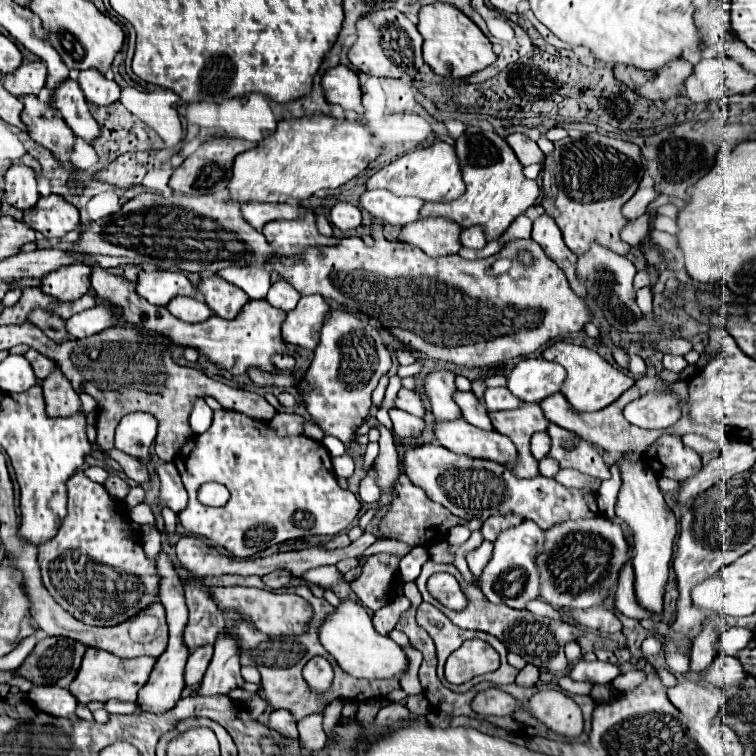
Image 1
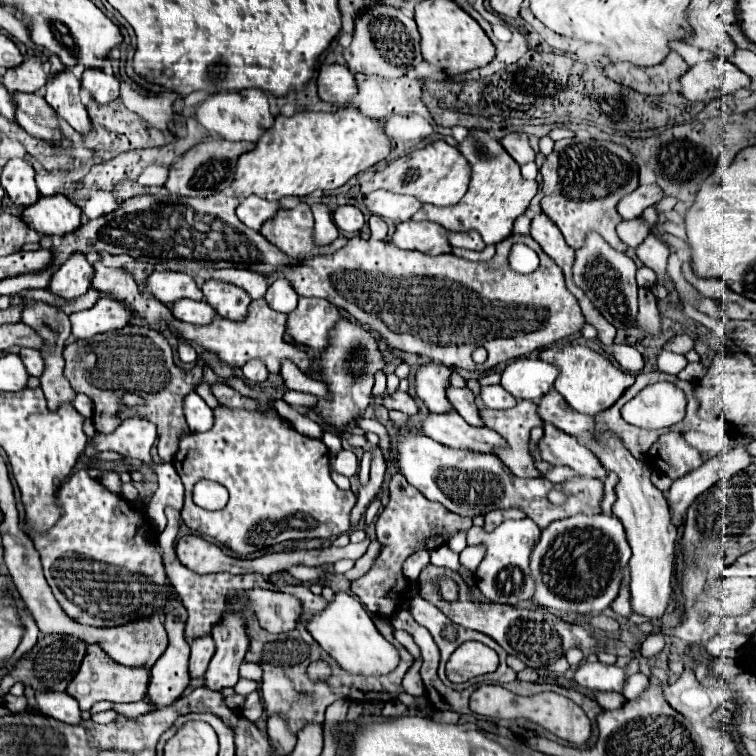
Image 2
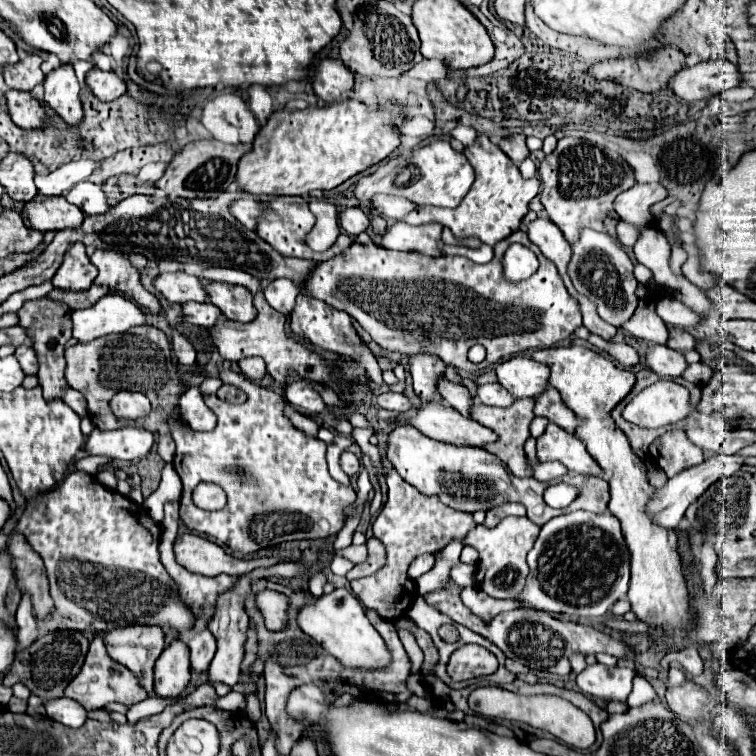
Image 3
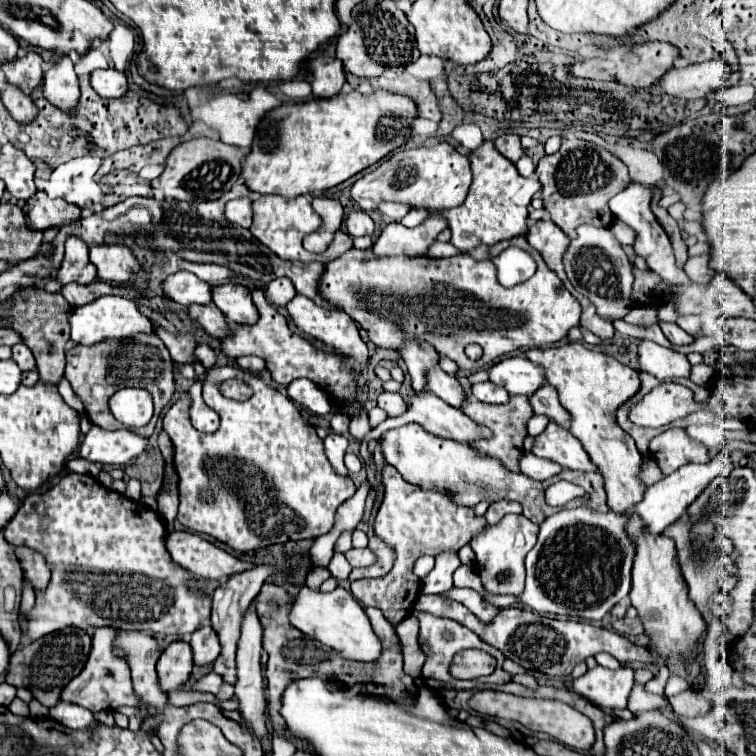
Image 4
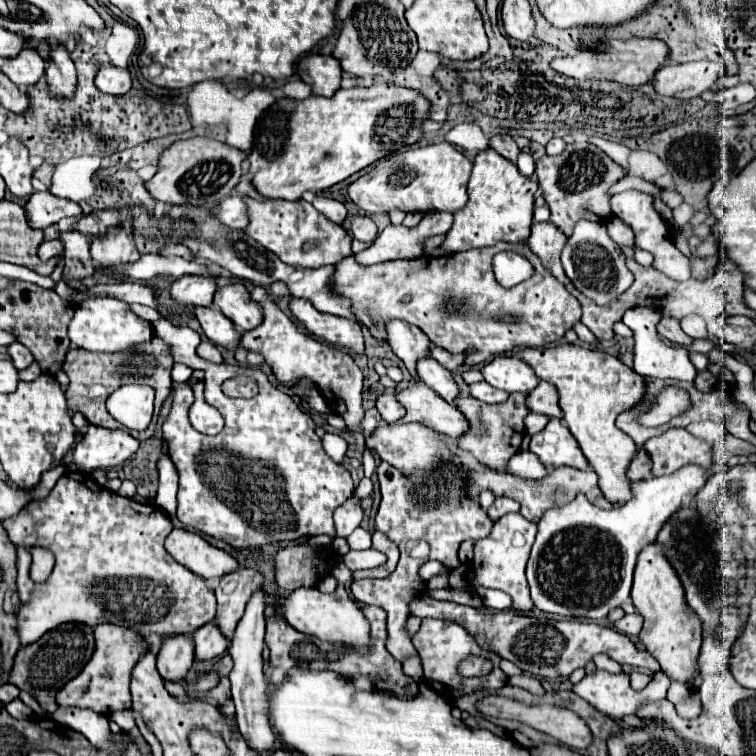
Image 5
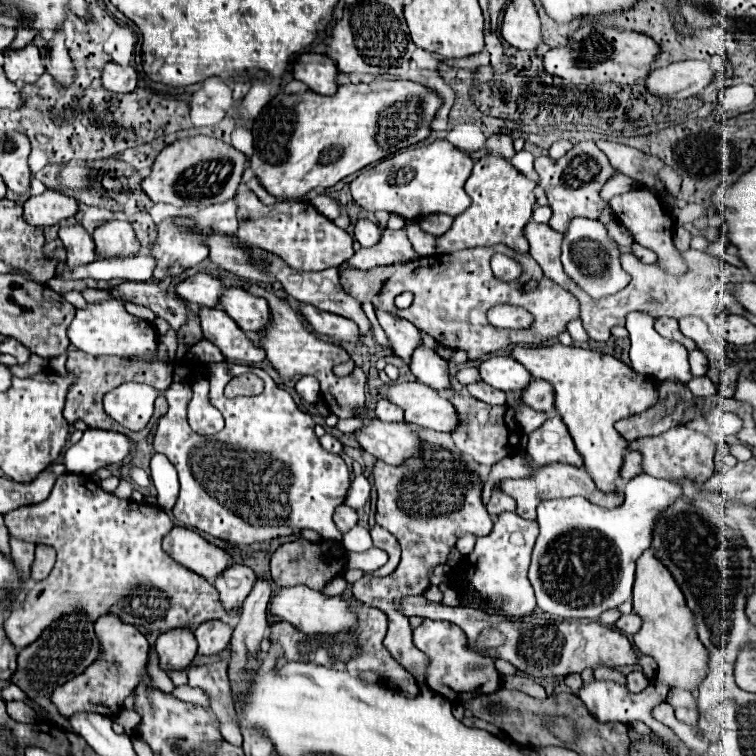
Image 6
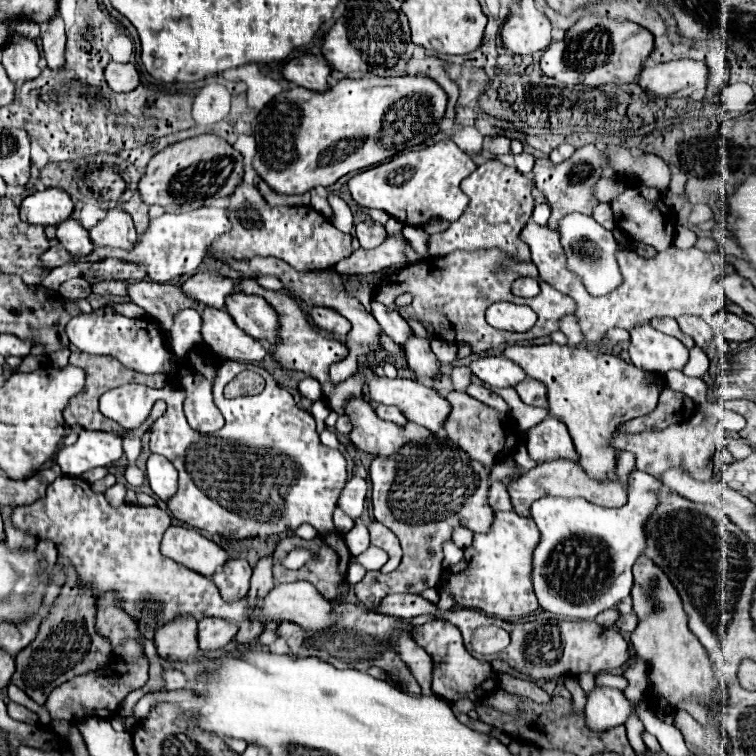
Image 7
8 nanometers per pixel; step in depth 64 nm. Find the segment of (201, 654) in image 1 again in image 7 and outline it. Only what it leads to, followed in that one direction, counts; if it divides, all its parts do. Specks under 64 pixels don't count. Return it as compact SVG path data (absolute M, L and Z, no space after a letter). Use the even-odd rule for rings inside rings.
M202 618L198 622L198 642L200 650L218 650L234 640L238 626L224 618Z

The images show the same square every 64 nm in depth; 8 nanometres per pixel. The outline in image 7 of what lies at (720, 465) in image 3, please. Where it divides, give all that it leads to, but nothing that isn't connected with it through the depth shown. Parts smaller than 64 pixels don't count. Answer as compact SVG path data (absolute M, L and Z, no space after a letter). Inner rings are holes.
M632 470L630 474L630 492L628 492L628 504L622 508L602 508L596 504L586 502L584 498L554 498L544 496L538 498L530 506L530 518L540 528L540 544L534 550L534 592L538 598L538 604L544 612L552 612L560 618L576 618L576 620L594 620L600 612L612 608L622 598L630 596L632 590L632 566L636 558L642 554L646 542L644 542L644 522L656 508L656 492L662 488L662 484L642 472Z

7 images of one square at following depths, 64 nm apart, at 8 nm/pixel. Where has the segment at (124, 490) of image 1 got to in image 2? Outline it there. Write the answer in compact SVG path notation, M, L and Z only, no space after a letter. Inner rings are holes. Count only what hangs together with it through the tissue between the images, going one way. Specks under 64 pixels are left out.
M104 472L102 478L100 478L100 484L104 484L110 492L114 494L120 494L120 476L116 472Z

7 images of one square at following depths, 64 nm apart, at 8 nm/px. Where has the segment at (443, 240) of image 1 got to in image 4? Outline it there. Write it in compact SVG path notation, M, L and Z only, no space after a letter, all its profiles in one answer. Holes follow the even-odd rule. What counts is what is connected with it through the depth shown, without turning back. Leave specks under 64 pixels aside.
M432 214L416 228L388 224L372 246L374 256L426 256L434 238L448 228L446 218Z

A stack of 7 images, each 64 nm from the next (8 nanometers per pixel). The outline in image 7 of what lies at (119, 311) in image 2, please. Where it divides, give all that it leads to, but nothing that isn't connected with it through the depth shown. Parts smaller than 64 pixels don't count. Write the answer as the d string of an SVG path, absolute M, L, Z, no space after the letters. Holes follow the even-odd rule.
M102 306L94 310L92 314L82 314L78 318L72 318L66 326L66 334L80 352L94 354L94 356L112 356L118 362L122 362L126 368L140 374L164 372L170 384L182 388L182 392L186 394L184 414L188 418L188 424L194 430L212 434L224 426L224 418L212 400L212 382L218 374L220 360L208 348L204 348L204 342L200 342L198 346L192 346L184 358L178 358L166 344L162 328L156 320L126 318L126 316L120 316L110 306Z

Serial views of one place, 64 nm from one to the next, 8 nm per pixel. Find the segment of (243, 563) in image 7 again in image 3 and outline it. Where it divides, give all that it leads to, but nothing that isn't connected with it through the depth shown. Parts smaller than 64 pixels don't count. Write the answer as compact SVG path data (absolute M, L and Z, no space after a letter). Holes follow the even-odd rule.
M292 562L276 564L276 566L270 566L270 568L256 568L256 570L248 572L248 574L238 576L234 586L228 592L222 592L222 596L218 596L216 612L214 612L212 620L208 622L208 628L216 636L216 642L218 642L218 652L216 652L216 656L214 656L214 660L212 660L210 668L208 668L210 680L222 682L222 684L228 684L228 686L238 684L238 680L240 680L240 662L242 662L242 654L244 654L242 648L244 648L244 642L246 642L246 626L248 626L248 620L250 620L246 610L244 610L244 602L246 602L248 594L252 594L250 584L258 582L260 578L270 578L270 576L294 578L294 576L298 576L302 572L304 572L302 564L292 564Z

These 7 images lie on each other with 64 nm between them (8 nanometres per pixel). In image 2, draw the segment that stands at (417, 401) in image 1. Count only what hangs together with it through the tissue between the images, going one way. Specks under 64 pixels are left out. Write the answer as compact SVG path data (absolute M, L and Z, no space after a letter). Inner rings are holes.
M394 392L390 396L384 396L384 398L380 398L380 404L386 410L400 410L404 414L418 414L416 402L406 392Z

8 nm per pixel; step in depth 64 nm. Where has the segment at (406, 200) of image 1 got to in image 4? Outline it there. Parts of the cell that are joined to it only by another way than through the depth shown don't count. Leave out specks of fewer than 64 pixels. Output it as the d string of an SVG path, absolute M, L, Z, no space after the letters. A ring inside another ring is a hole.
M392 202L380 204L380 212L390 216L392 222L400 222L408 210L410 210L410 206L404 206L404 204L392 204Z

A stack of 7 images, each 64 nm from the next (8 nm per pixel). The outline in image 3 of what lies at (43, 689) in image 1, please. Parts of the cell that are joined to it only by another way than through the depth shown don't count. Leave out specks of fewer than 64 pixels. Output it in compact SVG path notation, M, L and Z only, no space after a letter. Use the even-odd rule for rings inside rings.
M56 698L52 702L44 702L44 706L46 706L46 714L52 720L62 722L64 726L70 728L80 728L88 720L86 710L82 710L82 706L78 706L78 702L70 698Z

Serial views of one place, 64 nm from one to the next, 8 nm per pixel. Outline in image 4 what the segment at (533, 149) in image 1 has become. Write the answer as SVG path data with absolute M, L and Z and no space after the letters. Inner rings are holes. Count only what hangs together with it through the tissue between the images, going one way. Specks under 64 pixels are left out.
M498 136L494 140L494 146L498 152L502 152L512 162L516 162L524 154L524 150L520 146L520 136Z

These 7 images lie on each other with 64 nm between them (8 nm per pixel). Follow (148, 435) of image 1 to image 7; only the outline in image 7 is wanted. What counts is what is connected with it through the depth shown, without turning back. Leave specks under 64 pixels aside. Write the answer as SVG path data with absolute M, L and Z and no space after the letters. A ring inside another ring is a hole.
M82 430L72 446L56 454L56 464L64 476L80 476L96 466L108 466L122 456L122 438L110 432Z

